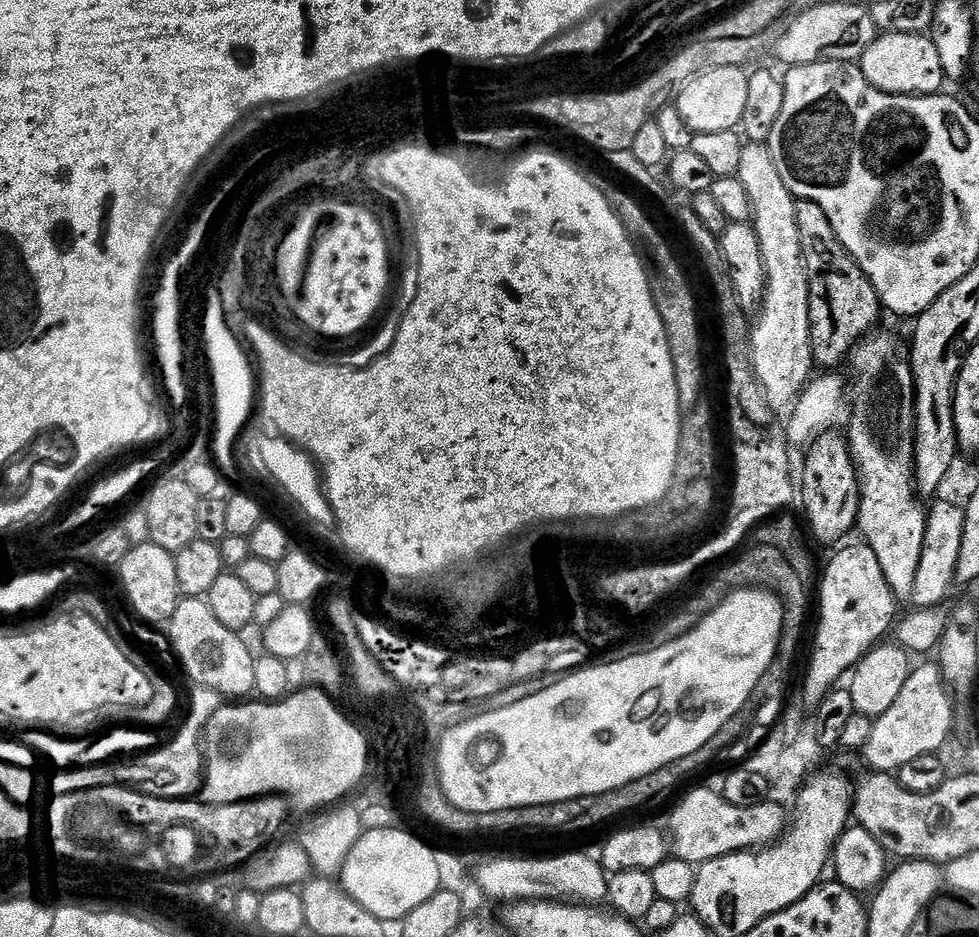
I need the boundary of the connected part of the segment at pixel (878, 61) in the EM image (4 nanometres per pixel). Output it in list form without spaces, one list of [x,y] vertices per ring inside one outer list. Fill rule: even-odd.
[[[885,32],[877,35],[875,42],[860,57],[858,65],[874,87],[892,96],[934,96],[946,84],[942,58],[928,34]]]

